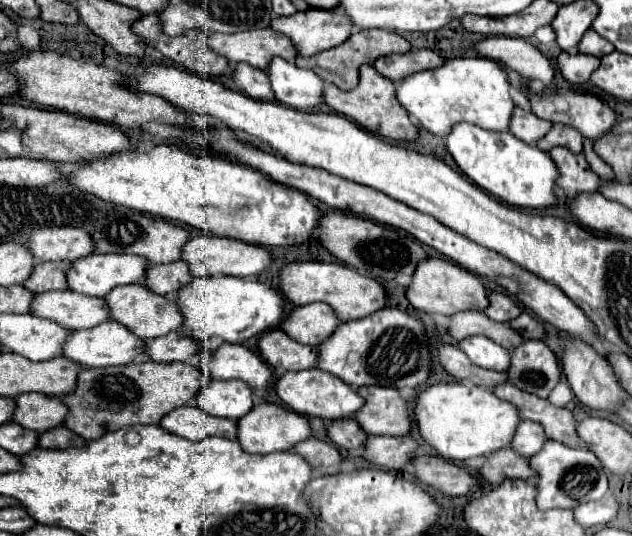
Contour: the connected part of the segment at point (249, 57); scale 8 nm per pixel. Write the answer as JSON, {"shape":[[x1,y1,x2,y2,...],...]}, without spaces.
{"shape":[[271,27,233,33,233,35,209,33,207,45,215,53,227,57,229,63,245,61,257,69,265,69,265,65,269,63,269,57,275,57,275,55,285,57,287,61,293,61,297,57,297,51,291,47,289,37,273,31]]}

